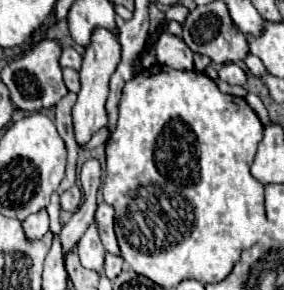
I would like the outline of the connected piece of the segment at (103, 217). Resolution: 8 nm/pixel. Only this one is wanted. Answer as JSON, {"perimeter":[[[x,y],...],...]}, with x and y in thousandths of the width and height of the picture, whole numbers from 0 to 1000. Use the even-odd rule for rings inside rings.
{"perimeter":[[[349,700],[342,734],[335,734],[335,762],[342,762],[349,810],[356,810],[370,859],[398,879],[419,879],[419,845],[412,845],[405,797],[398,797],[398,714],[377,700]]]}

